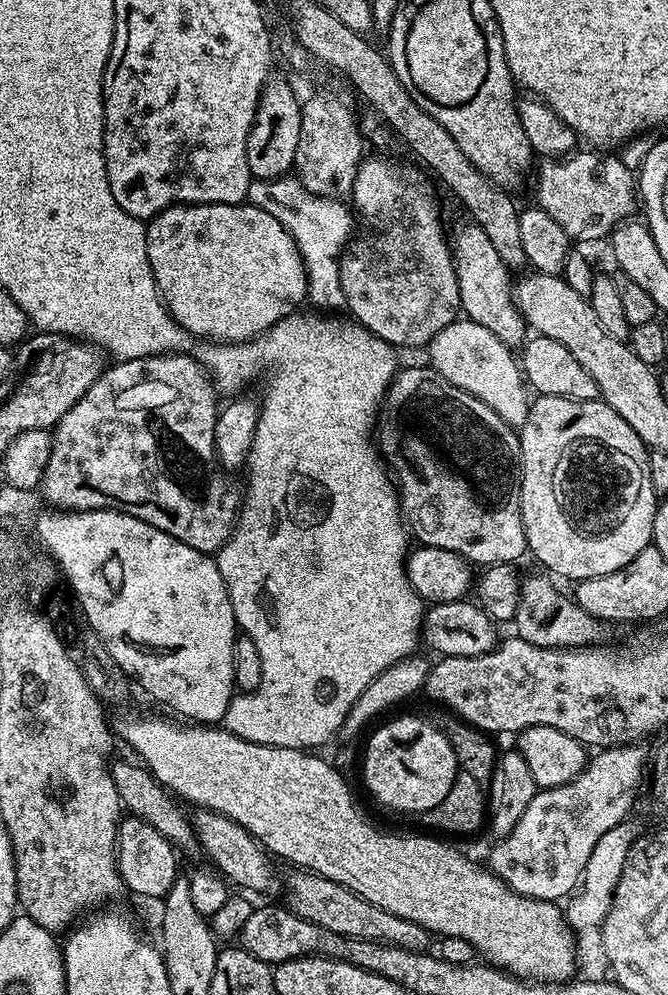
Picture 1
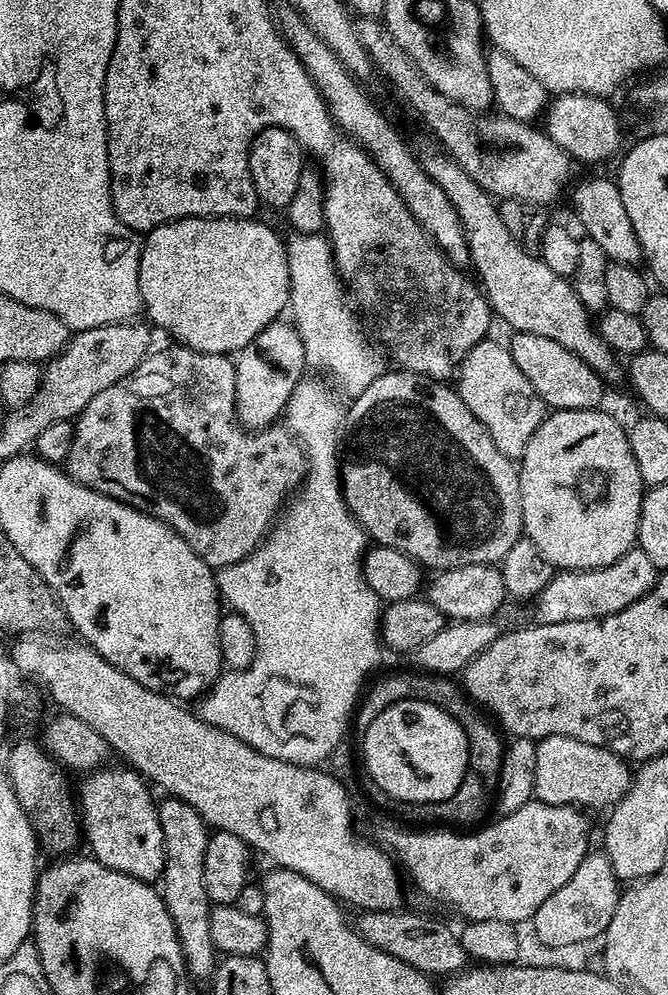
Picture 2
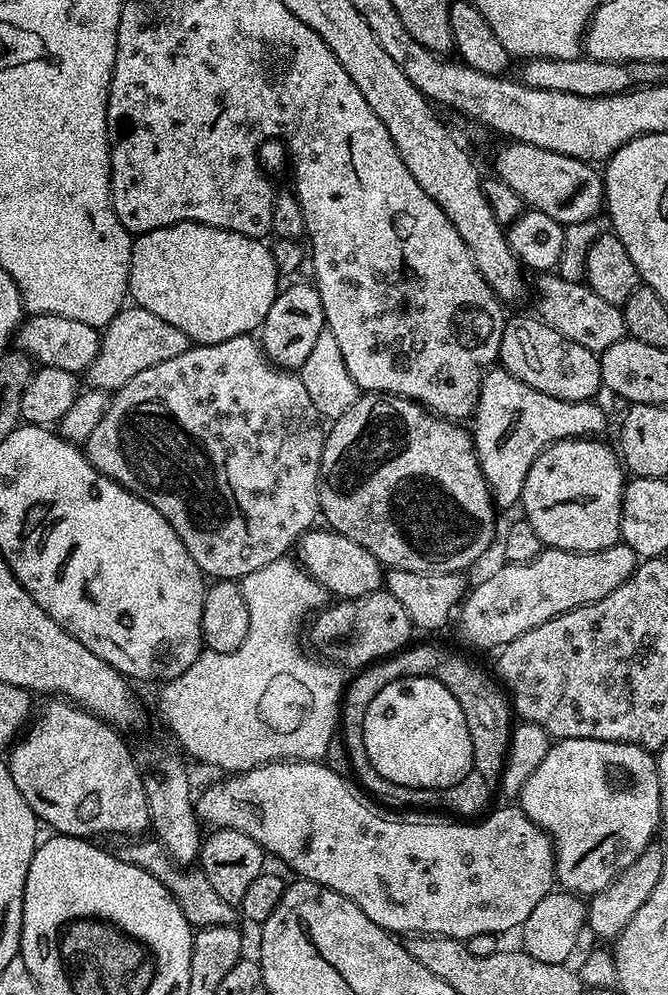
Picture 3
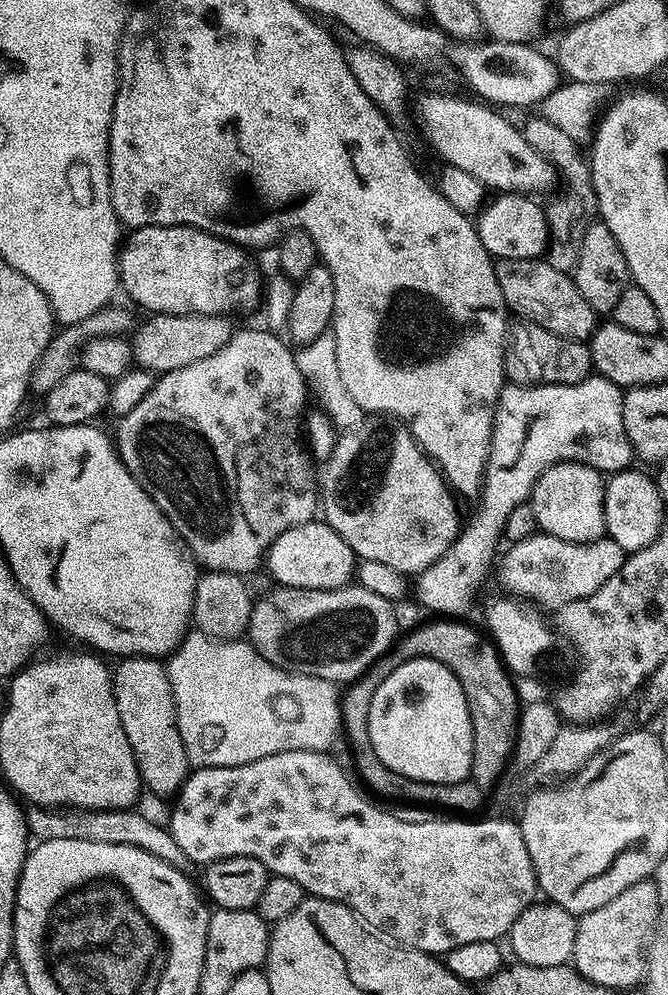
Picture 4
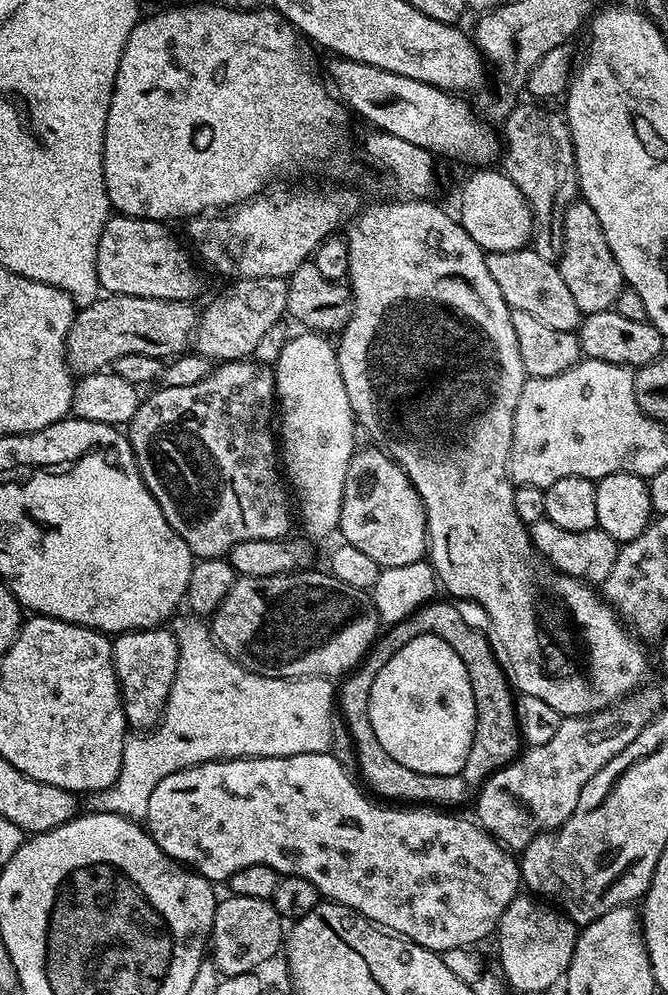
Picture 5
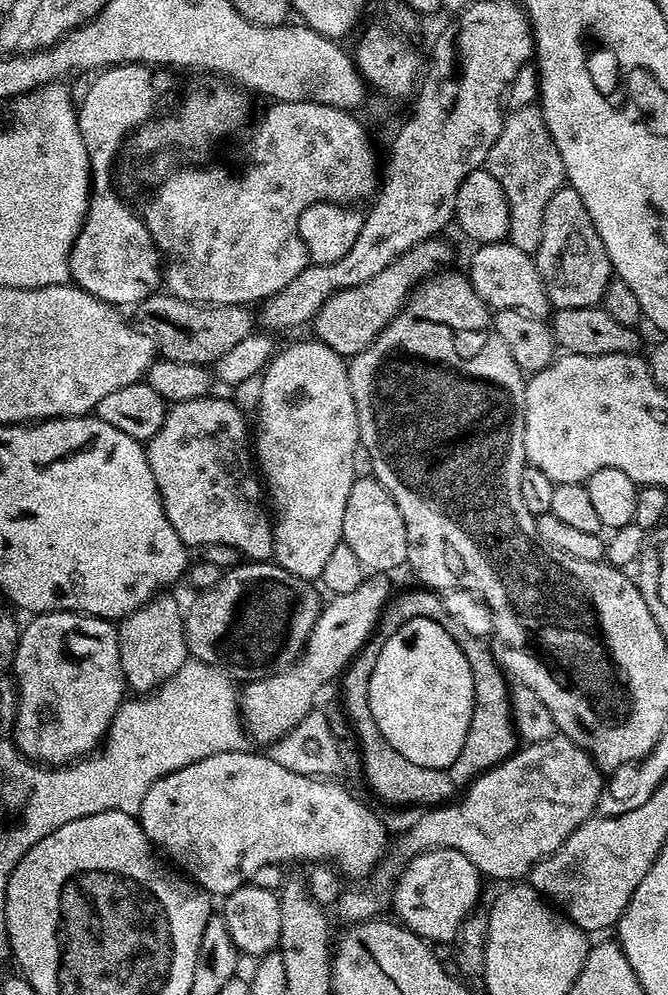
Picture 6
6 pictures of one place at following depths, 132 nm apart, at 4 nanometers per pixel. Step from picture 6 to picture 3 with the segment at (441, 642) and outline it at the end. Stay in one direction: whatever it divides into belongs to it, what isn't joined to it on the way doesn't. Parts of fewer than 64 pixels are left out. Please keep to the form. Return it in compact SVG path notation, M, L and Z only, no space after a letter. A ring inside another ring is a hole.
M403 676L401 680L390 682L390 686L382 686L382 690L378 690L374 702L370 702L370 707L366 710L366 718L362 722L362 738L366 746L368 762L374 766L374 770L378 770L378 774L382 774L382 778L386 778L398 786L406 786L407 788L446 788L454 786L463 776L473 771L471 736L466 728L462 706L458 702L458 698L454 698L454 694L450 694L450 690L446 690L446 686L442 686L441 681L435 680L432 676Z

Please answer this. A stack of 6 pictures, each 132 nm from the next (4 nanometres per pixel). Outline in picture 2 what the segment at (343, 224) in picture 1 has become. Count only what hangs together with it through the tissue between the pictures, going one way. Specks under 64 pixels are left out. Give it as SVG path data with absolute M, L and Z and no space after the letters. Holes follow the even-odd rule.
M295 233L291 237L285 245L291 282L289 309L294 316L292 322L303 340L305 365L336 380L347 392L348 398L353 400L383 375L386 368L382 362L383 355L370 343L367 333L360 330L359 319L347 300L327 237L321 233Z

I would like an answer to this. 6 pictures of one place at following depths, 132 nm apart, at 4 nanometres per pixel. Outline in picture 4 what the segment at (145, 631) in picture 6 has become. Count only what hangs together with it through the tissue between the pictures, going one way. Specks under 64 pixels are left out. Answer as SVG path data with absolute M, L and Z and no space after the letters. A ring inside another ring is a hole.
M128 655L119 661L120 664L112 672L112 689L118 706L118 718L122 718L122 730L126 730L126 738L130 742L130 750L140 767L140 779L143 787L160 796L171 797L179 791L190 775L188 755L180 738L176 725L176 699L172 697L172 683L163 659L154 655Z

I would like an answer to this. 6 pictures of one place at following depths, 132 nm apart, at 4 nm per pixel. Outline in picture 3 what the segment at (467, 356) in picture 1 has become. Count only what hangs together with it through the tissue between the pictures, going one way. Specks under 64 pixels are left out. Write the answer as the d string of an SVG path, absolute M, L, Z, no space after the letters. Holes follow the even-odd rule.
M499 366L489 368L484 374L474 413L475 420L476 457L493 501L504 508L521 503L526 474L545 448L558 440L599 437L599 432L604 428L604 412L596 402L570 402L542 394Z

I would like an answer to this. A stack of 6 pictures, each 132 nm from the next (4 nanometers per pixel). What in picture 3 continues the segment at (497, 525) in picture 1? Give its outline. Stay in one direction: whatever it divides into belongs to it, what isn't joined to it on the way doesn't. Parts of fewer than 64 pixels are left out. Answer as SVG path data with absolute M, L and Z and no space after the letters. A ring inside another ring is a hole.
M383 392L361 395L340 417L333 419L330 426L332 429L329 427L324 437L320 463L320 510L323 519L328 519L327 527L331 531L342 534L350 538L350 542L358 542L358 546L370 550L370 554L374 554L374 558L380 561L381 565L426 574L463 573L465 571L463 568L470 567L487 550L488 523L492 520L494 501L476 457L473 437L469 433L467 436L460 429L463 427L429 414L422 405L406 399L405 396L390 396Z

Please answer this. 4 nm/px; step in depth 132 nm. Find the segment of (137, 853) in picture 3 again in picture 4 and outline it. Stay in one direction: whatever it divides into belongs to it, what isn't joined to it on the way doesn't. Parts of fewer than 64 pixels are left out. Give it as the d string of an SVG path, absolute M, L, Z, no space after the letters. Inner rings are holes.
M34 806L25 813L25 825L29 835L40 842L57 841L61 838L78 838L80 841L130 844L145 848L156 858L183 869L186 864L184 852L174 842L172 833L163 823L155 824L148 816L132 808L84 809L71 806Z

